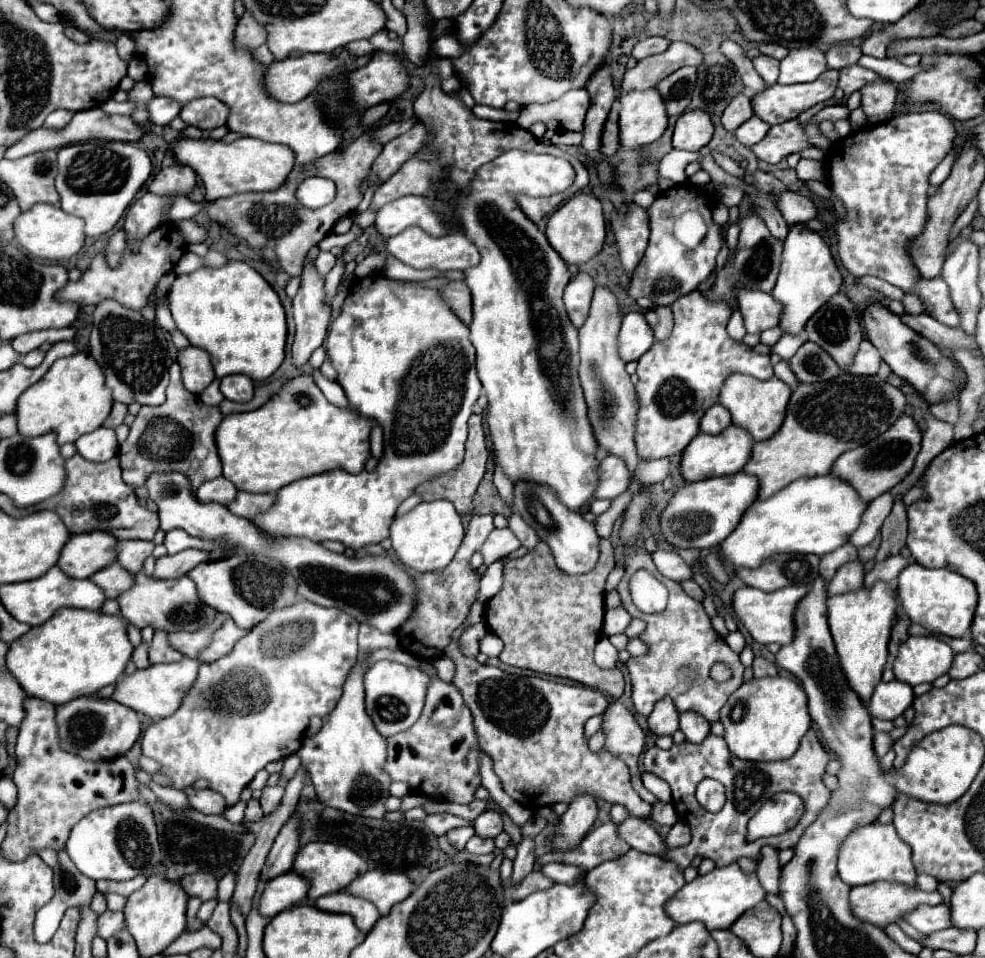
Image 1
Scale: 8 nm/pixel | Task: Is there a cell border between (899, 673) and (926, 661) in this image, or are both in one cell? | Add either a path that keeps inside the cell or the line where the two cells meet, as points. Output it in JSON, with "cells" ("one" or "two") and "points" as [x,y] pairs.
{"cells":"one","points":[[914,666]]}

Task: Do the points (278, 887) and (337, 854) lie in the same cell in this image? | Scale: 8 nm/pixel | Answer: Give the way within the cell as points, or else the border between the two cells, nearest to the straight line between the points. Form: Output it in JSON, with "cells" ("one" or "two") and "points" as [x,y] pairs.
{"cells":"two","points":[[293,870],[293,872],[298,872],[310,884],[307,899]]}

